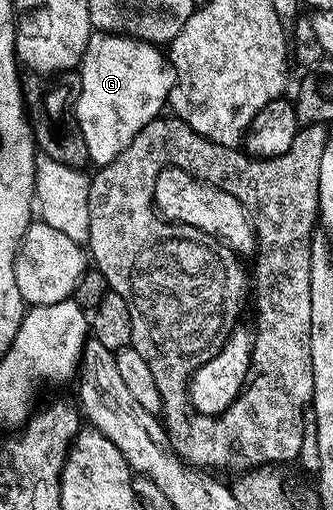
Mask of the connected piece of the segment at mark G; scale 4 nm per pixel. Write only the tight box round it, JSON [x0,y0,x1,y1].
[74,32,176,167]

